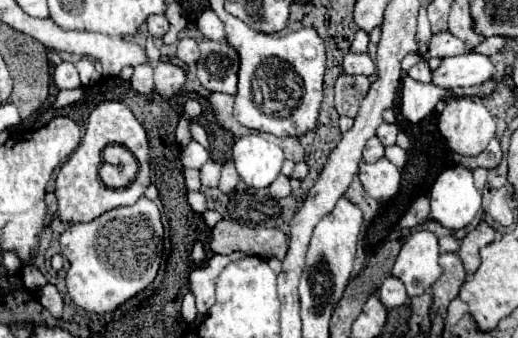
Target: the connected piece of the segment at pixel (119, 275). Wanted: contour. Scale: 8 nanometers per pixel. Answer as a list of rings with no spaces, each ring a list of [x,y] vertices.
[[[141,196],[133,206],[123,206],[123,208],[115,208],[109,210],[105,214],[101,214],[99,218],[91,220],[91,222],[75,222],[71,224],[59,238],[61,244],[61,252],[63,256],[69,260],[69,270],[67,270],[67,290],[71,300],[89,310],[89,312],[113,312],[119,304],[123,304],[125,300],[133,298],[139,290],[147,288],[157,270],[159,270],[159,262],[161,262],[161,248],[163,248],[163,226],[161,226],[161,212],[155,206],[155,202],[151,202],[149,198]]]

